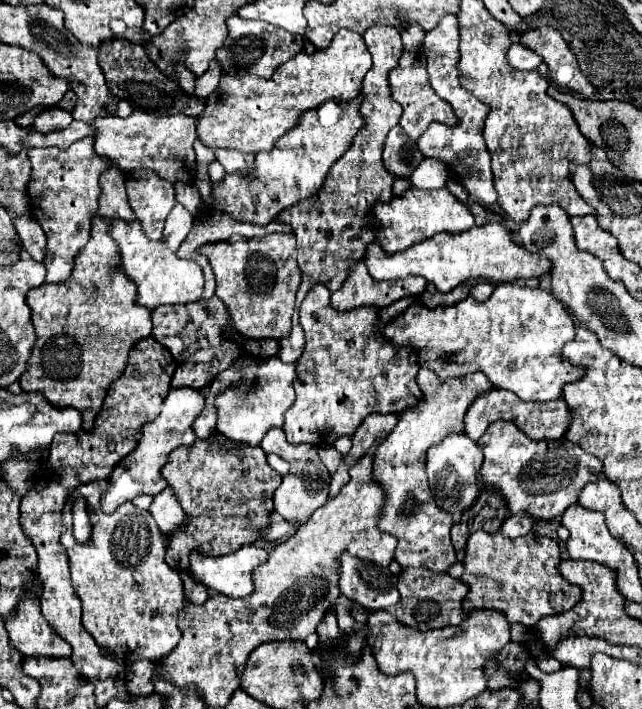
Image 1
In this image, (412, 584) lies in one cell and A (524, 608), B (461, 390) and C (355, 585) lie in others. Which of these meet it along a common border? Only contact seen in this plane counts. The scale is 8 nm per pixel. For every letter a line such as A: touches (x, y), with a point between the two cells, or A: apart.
A: touches (466, 594)
B: touches (425, 568)
C: touches (398, 591)

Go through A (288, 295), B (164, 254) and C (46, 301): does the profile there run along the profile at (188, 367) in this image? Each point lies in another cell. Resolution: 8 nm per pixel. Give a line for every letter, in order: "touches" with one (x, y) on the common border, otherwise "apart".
A: touches (226, 306)
B: touches (177, 303)
C: touches (151, 322)

